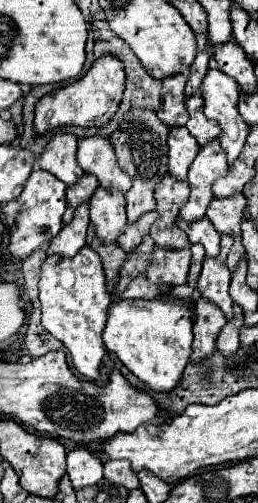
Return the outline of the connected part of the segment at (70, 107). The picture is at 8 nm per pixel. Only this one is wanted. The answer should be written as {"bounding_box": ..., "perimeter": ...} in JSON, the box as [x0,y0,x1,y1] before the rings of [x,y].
{"bounding_box":[33,57,125,135],"perimeter":[[[101,57],[93,63],[85,77],[73,81],[45,97],[41,97],[35,105],[35,121],[33,129],[37,135],[45,135],[57,127],[105,127],[111,117],[117,113],[119,103],[125,91],[125,71],[123,63],[117,57]]]}

